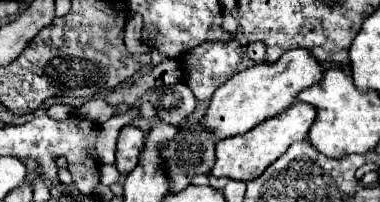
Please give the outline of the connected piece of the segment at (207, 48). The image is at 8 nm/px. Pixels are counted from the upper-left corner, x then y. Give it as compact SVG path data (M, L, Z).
M236 38L232 40L218 40L218 42L204 42L196 48L192 48L192 52L184 54L184 58L180 58L180 64L184 68L184 74L186 74L186 84L190 86L190 90L194 92L194 96L200 100L200 102L210 102L214 90L224 84L230 76L236 74L238 70L238 64L240 64L240 54L242 54L242 46Z

